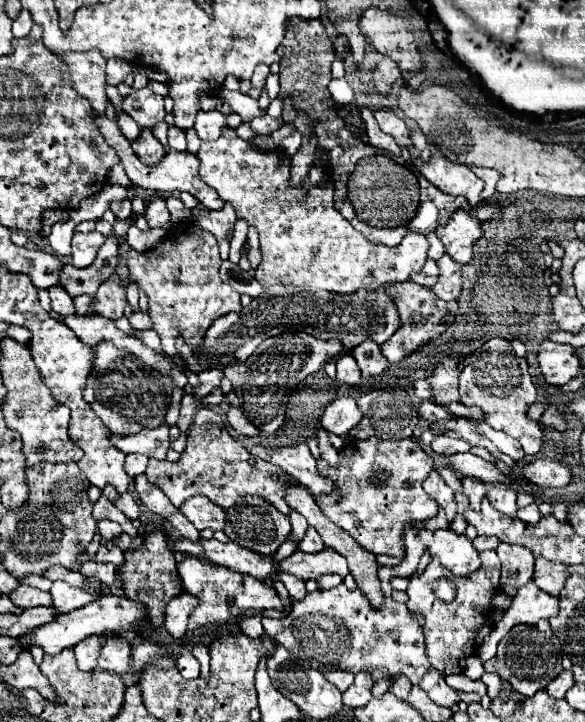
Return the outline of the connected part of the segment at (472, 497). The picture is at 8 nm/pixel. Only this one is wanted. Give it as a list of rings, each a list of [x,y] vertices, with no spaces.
[[[463,477],[461,483],[463,483],[463,493],[467,495],[471,507],[479,507],[481,499],[485,497],[485,485],[477,483],[477,479],[473,477]]]

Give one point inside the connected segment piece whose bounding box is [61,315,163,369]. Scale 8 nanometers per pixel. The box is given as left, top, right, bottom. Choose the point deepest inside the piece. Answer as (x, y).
(97, 329)

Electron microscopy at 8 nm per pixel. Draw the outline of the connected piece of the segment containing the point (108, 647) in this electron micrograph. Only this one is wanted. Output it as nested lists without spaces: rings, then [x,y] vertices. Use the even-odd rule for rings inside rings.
[[[109,637],[99,655],[99,669],[125,675],[131,667],[131,645],[125,637]]]

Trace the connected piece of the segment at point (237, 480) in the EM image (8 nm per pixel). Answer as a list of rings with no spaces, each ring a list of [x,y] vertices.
[[[201,407],[195,415],[193,425],[187,431],[187,447],[177,463],[149,459],[147,479],[157,485],[175,507],[181,507],[193,495],[205,495],[215,505],[229,509],[241,495],[259,495],[269,501],[279,513],[289,515],[289,505],[285,503],[285,489],[293,483],[289,475],[277,465],[251,455],[235,437],[229,435],[223,419],[209,407]]]

